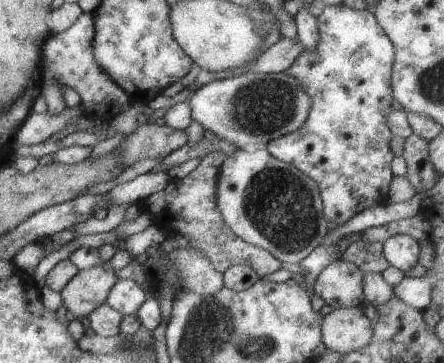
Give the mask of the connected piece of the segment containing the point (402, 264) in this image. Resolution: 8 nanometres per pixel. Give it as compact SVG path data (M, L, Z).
M394 234L383 244L383 256L389 266L401 270L403 274L417 264L419 246L414 238L407 235Z

